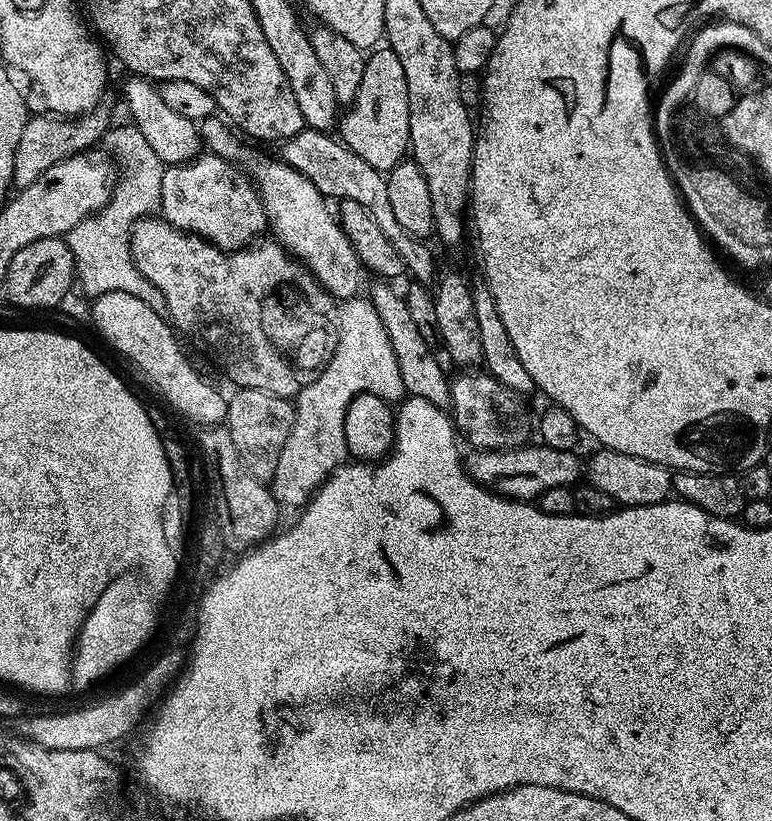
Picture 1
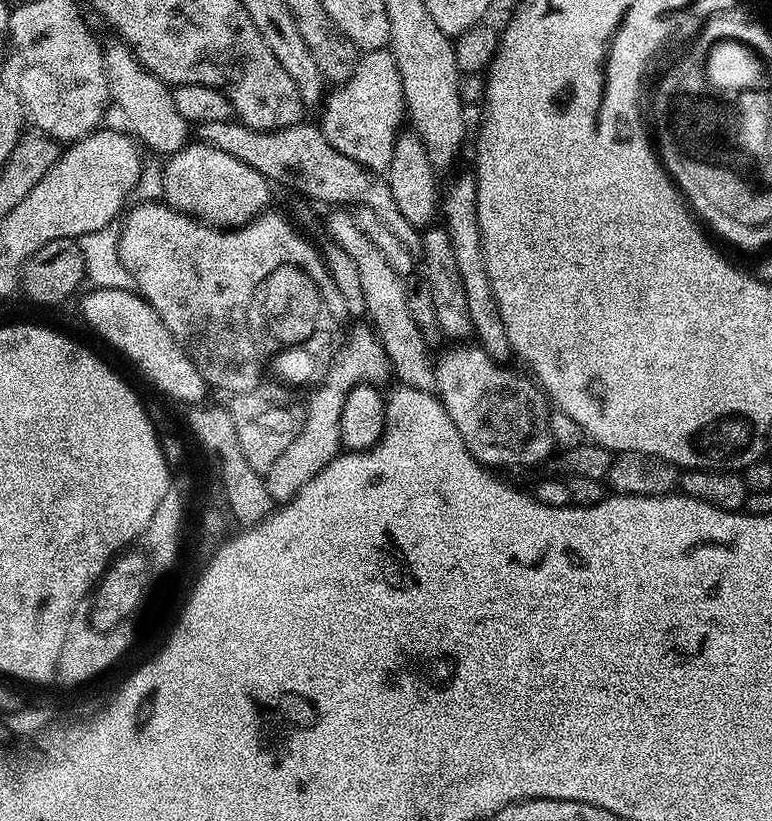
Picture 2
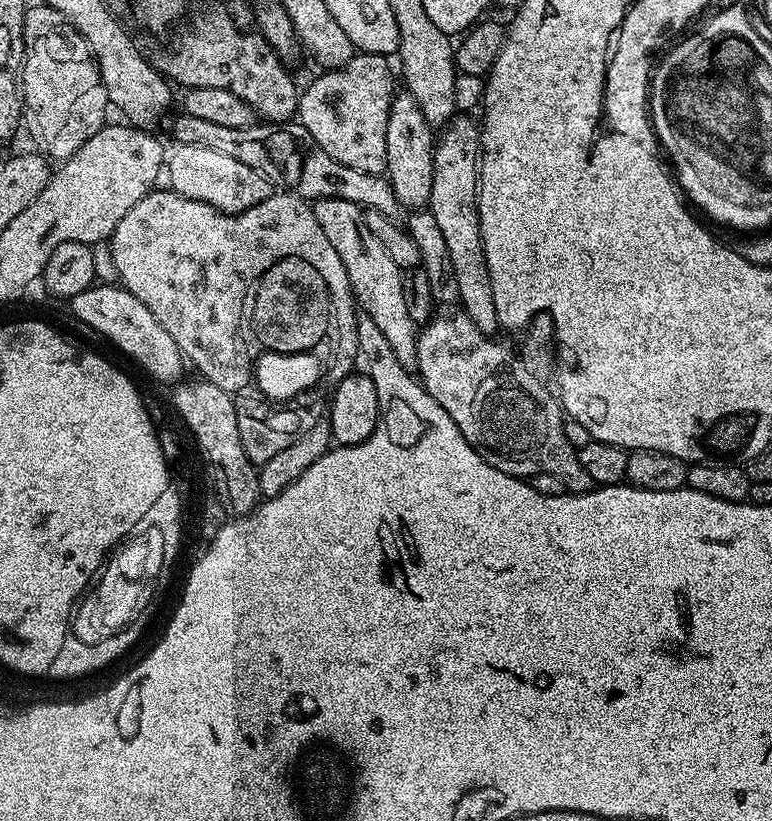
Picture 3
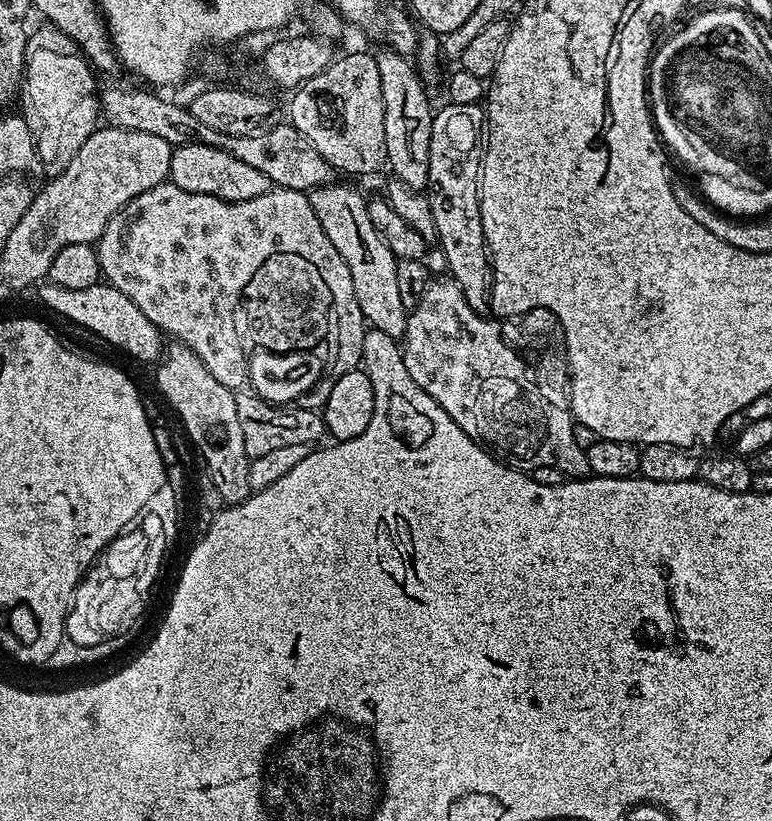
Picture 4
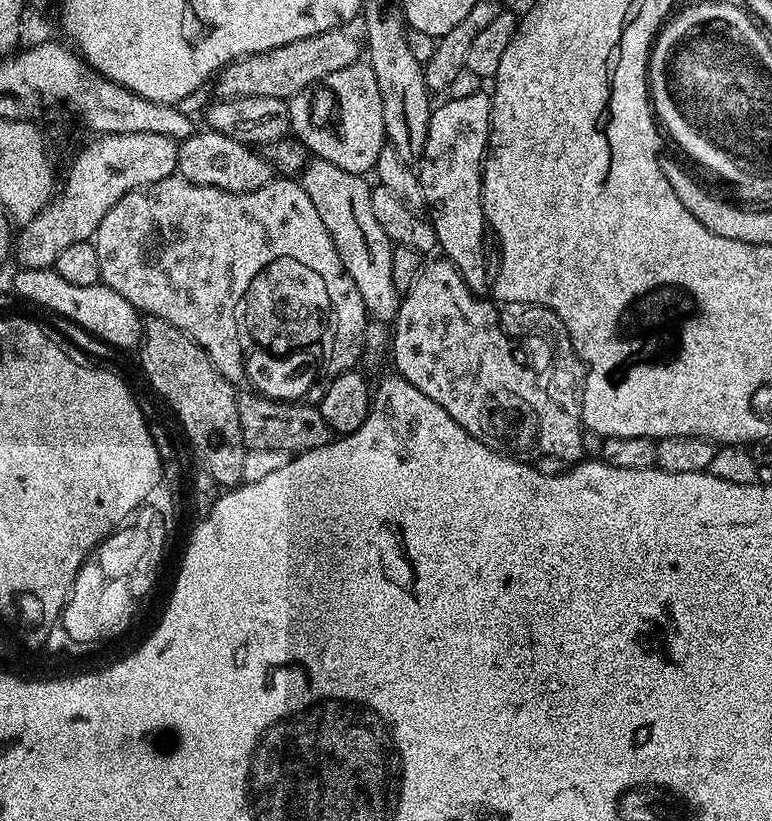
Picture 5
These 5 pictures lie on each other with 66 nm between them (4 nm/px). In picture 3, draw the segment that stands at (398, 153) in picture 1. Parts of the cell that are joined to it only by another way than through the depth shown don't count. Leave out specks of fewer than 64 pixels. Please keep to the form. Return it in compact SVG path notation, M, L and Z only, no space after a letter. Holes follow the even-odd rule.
M357 51L350 58L350 62L344 64L344 67L321 71L319 73L321 76L312 85L300 92L298 122L310 134L310 138L314 138L314 142L318 142L318 146L322 146L322 150L326 150L326 154L330 154L330 158L335 158L337 162L342 162L342 166L350 166L353 170L362 170L362 174L379 176L386 173L386 126L387 119L390 118L391 104L394 97L394 89L392 90L392 72L394 76L394 68L393 65L391 68L388 64L391 64L389 57Z

